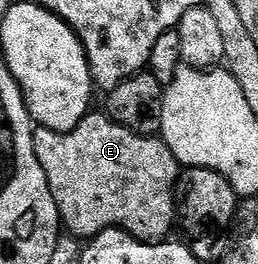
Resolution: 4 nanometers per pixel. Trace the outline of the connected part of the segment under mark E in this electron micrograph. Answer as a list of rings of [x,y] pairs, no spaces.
[[[108,114],[85,116],[75,129],[52,131],[38,126],[33,133],[35,157],[47,173],[47,185],[55,197],[55,205],[61,214],[62,224],[78,236],[92,237],[111,227],[120,227],[142,241],[161,241],[169,230],[175,227],[175,192],[177,180],[183,170],[176,156],[166,145],[164,139],[149,133],[134,131],[132,127],[117,122]]]

